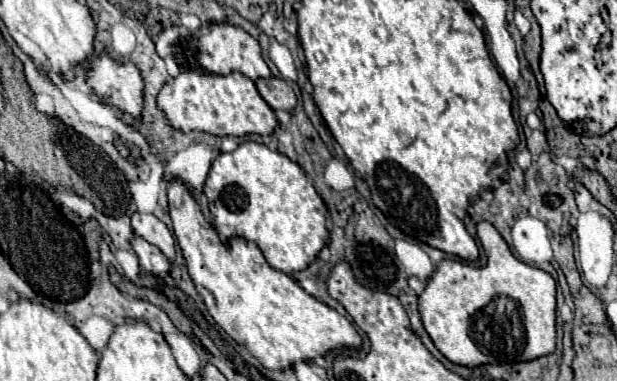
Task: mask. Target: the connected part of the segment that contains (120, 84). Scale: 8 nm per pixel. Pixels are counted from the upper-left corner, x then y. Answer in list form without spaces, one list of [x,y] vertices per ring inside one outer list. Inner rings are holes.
[[[99,56],[89,68],[91,88],[107,100],[107,104],[125,114],[139,116],[143,108],[143,80],[133,62],[117,64],[109,56]]]

